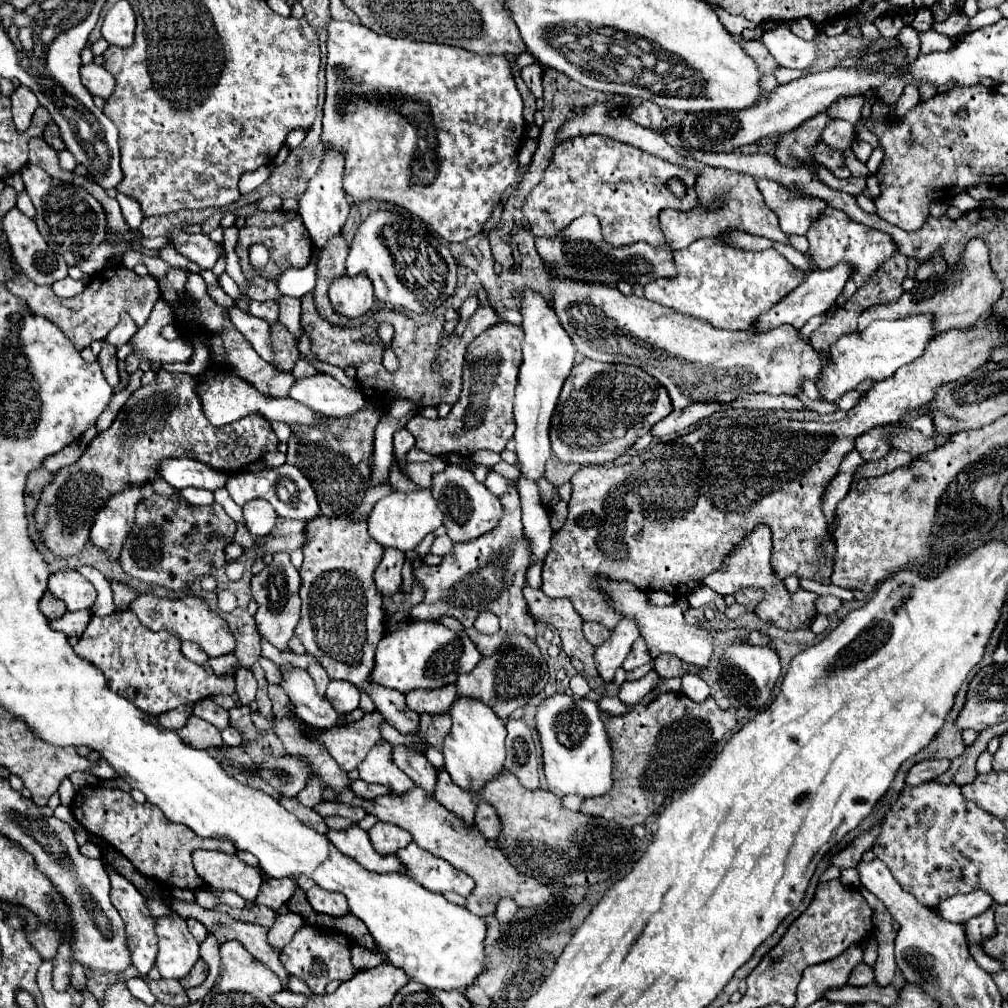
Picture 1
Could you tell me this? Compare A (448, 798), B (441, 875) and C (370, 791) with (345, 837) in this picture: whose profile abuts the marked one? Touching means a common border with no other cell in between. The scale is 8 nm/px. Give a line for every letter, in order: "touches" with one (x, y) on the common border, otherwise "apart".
A: apart
B: touches (400, 863)
C: apart

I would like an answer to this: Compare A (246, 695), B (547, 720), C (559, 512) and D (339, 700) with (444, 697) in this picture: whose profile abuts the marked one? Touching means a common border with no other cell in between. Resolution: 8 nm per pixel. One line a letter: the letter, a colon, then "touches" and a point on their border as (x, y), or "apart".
A: apart
B: apart
C: apart
D: apart

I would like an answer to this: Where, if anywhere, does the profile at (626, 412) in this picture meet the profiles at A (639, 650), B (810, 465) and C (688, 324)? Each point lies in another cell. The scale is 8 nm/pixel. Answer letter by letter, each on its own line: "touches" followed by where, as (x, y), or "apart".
A: apart
B: touches (596, 464)
C: touches (642, 370)

